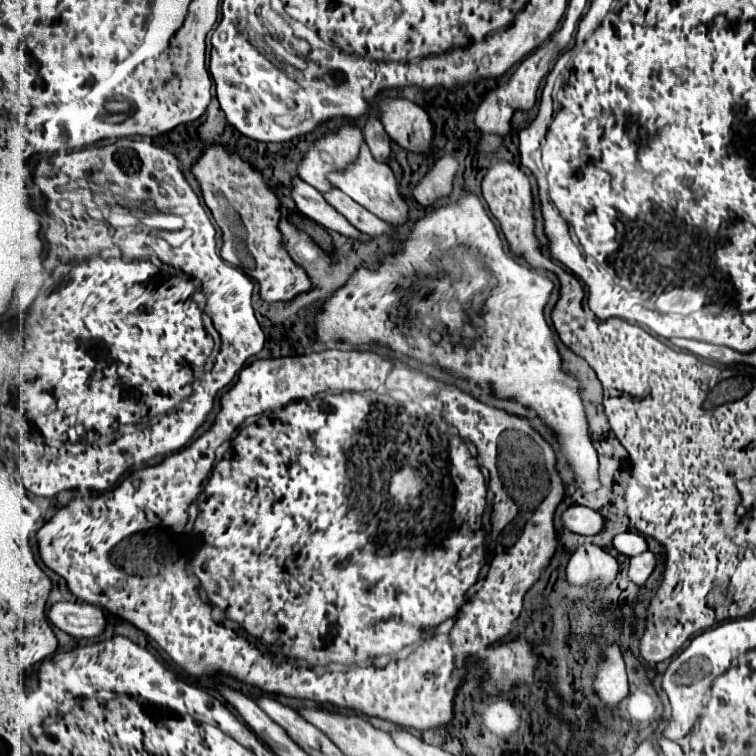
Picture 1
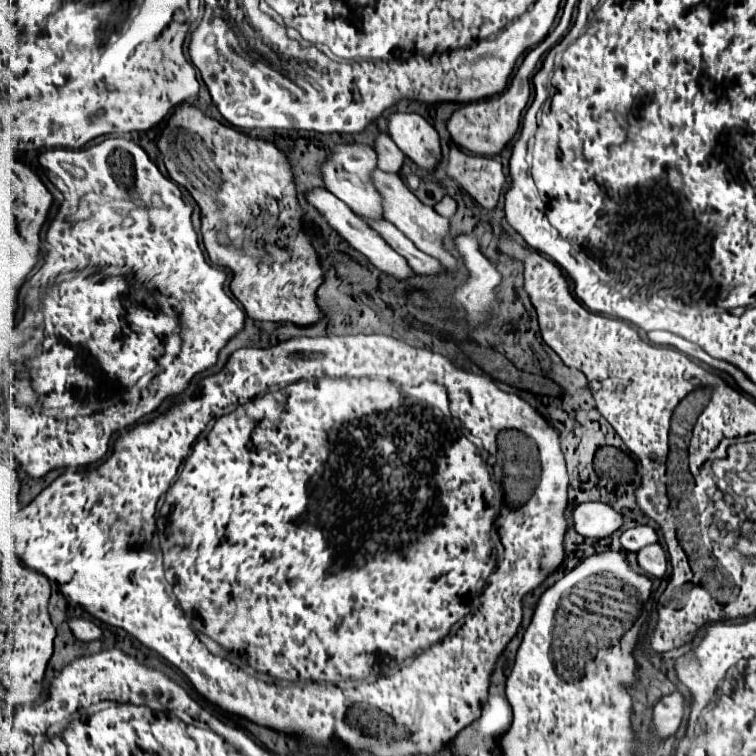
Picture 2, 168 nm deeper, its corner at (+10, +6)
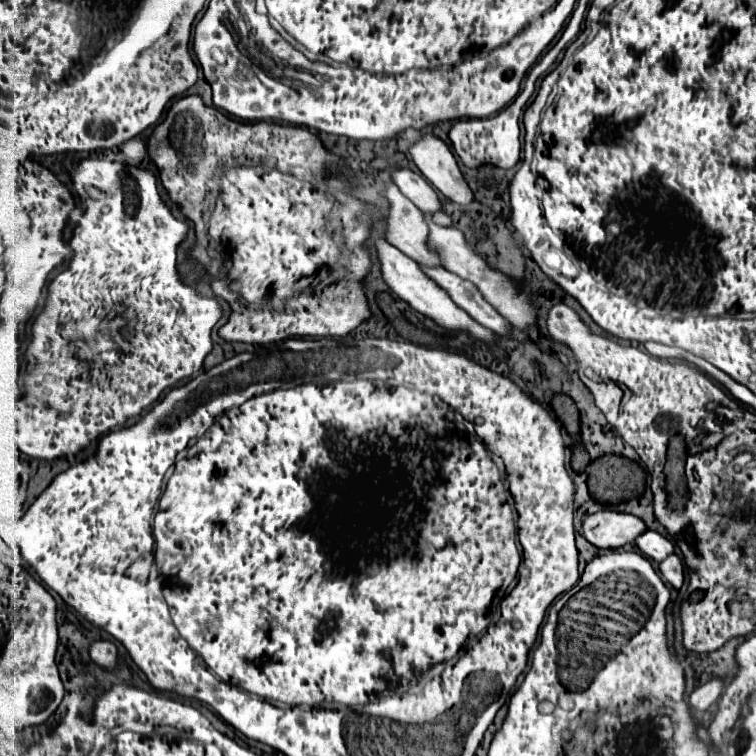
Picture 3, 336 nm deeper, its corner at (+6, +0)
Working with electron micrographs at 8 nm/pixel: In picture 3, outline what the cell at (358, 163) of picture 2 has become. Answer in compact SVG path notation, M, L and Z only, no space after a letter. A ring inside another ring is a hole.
M391 181L385 185L383 195L389 201L385 239L421 265L441 265L429 255L429 251L425 251L425 235L429 229L425 227L423 213Z

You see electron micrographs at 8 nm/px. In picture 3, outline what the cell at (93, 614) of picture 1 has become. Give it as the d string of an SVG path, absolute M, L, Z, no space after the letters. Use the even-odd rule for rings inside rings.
M95 641L89 647L91 659L101 667L115 667L117 663L117 647L111 641Z

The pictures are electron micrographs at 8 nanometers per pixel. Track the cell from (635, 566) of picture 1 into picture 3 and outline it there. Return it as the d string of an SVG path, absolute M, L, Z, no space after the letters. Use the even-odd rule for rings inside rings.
M669 555L659 563L659 571L667 583L671 583L675 589L683 585L683 563L677 555Z

